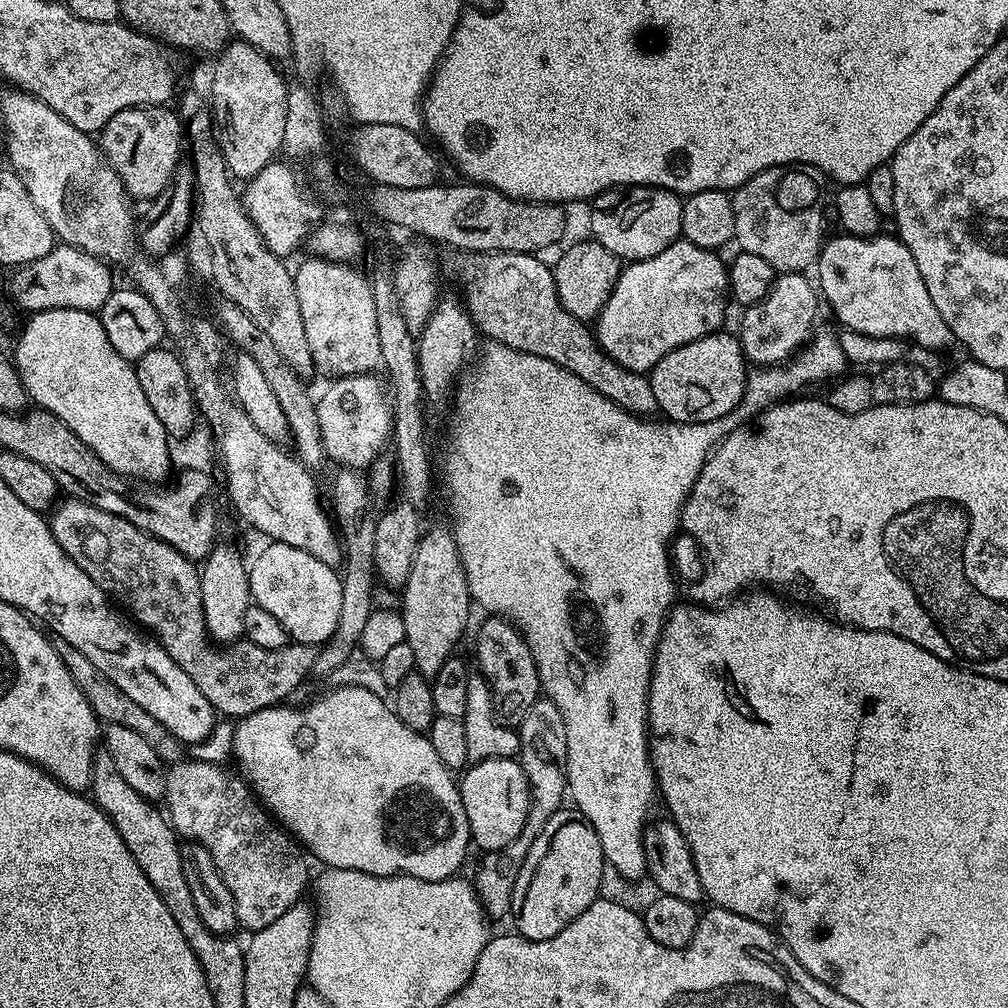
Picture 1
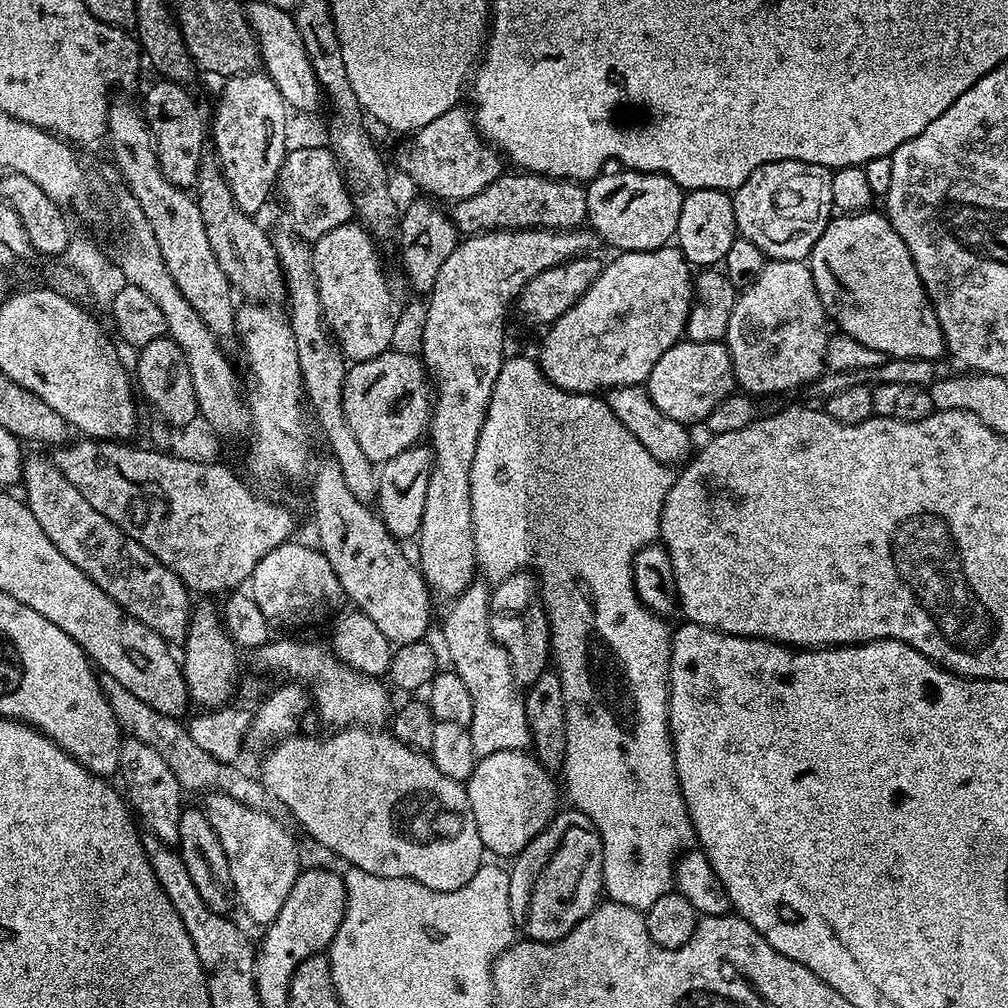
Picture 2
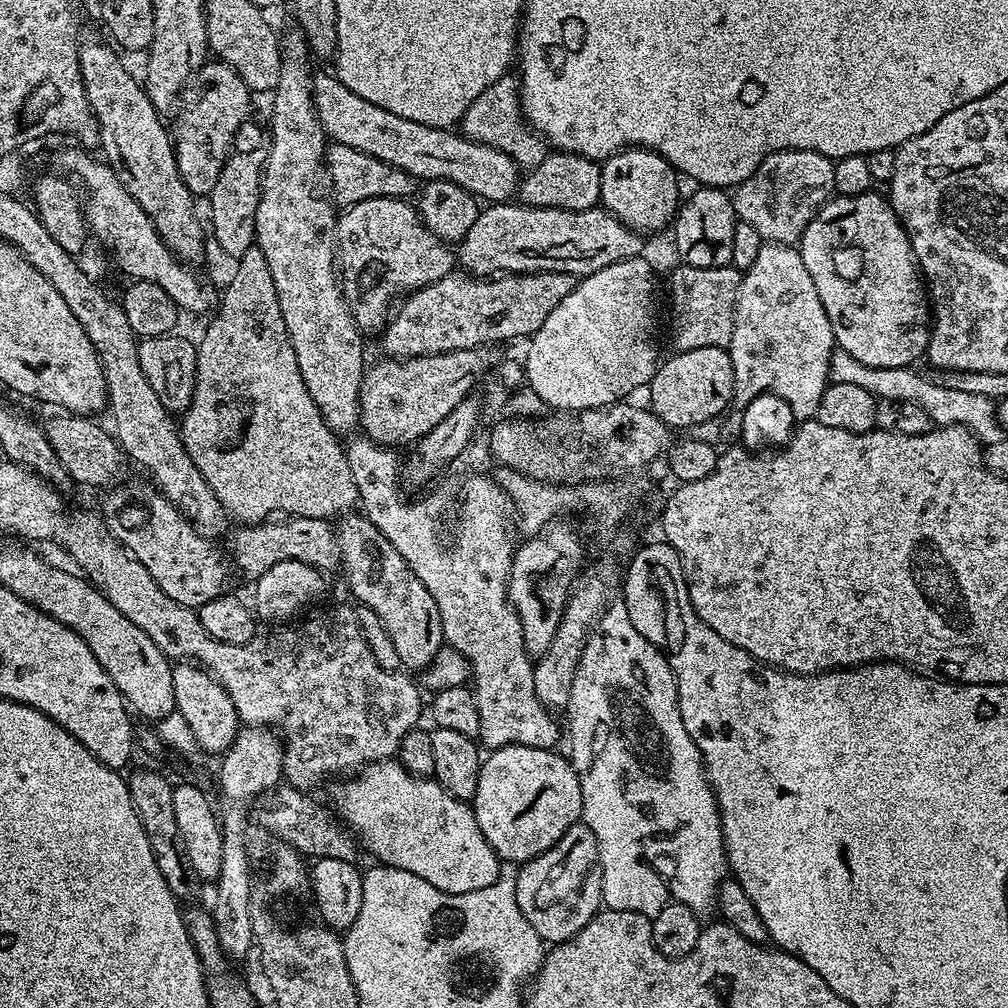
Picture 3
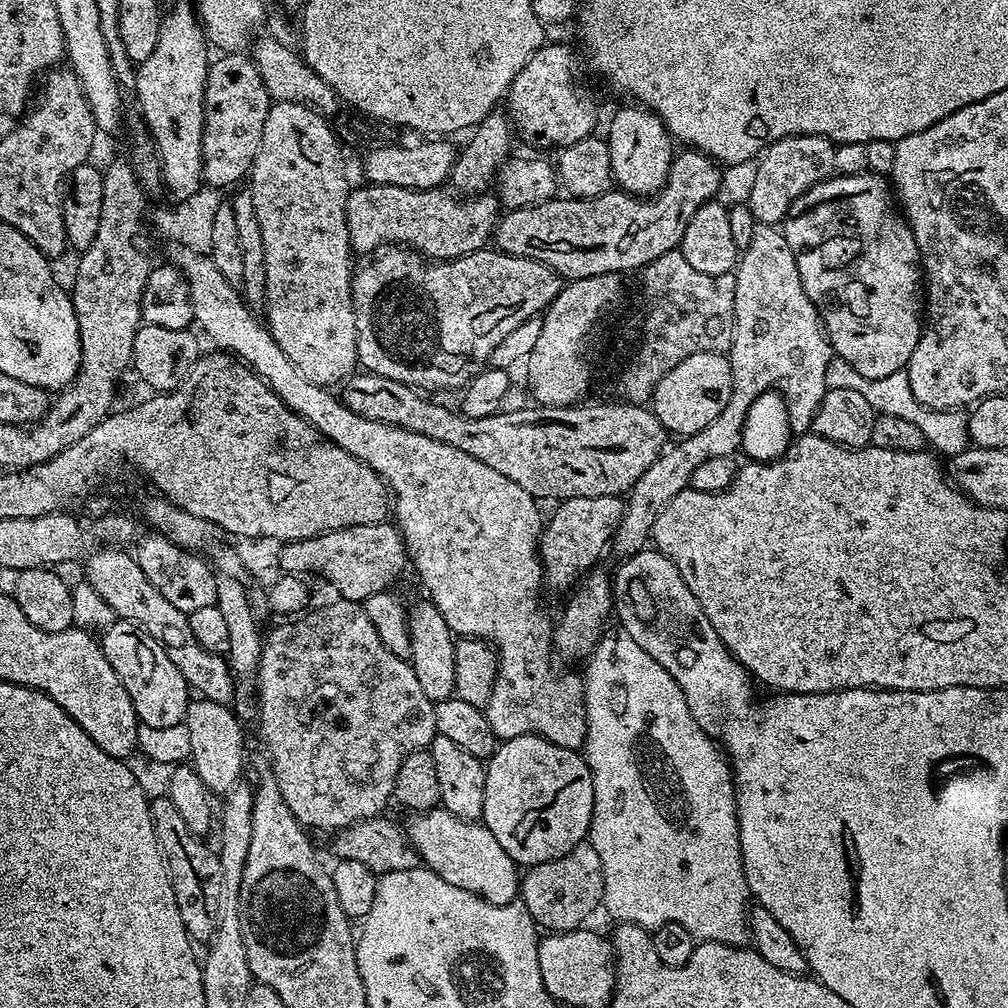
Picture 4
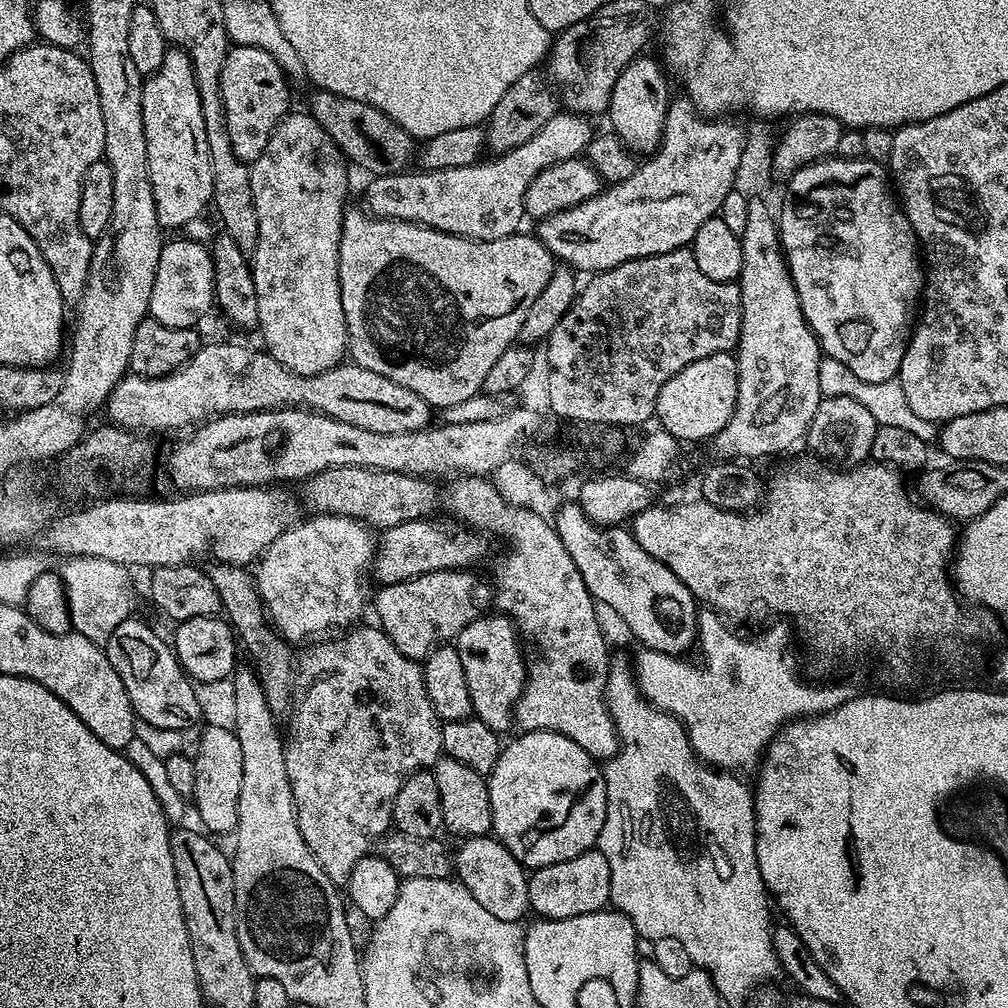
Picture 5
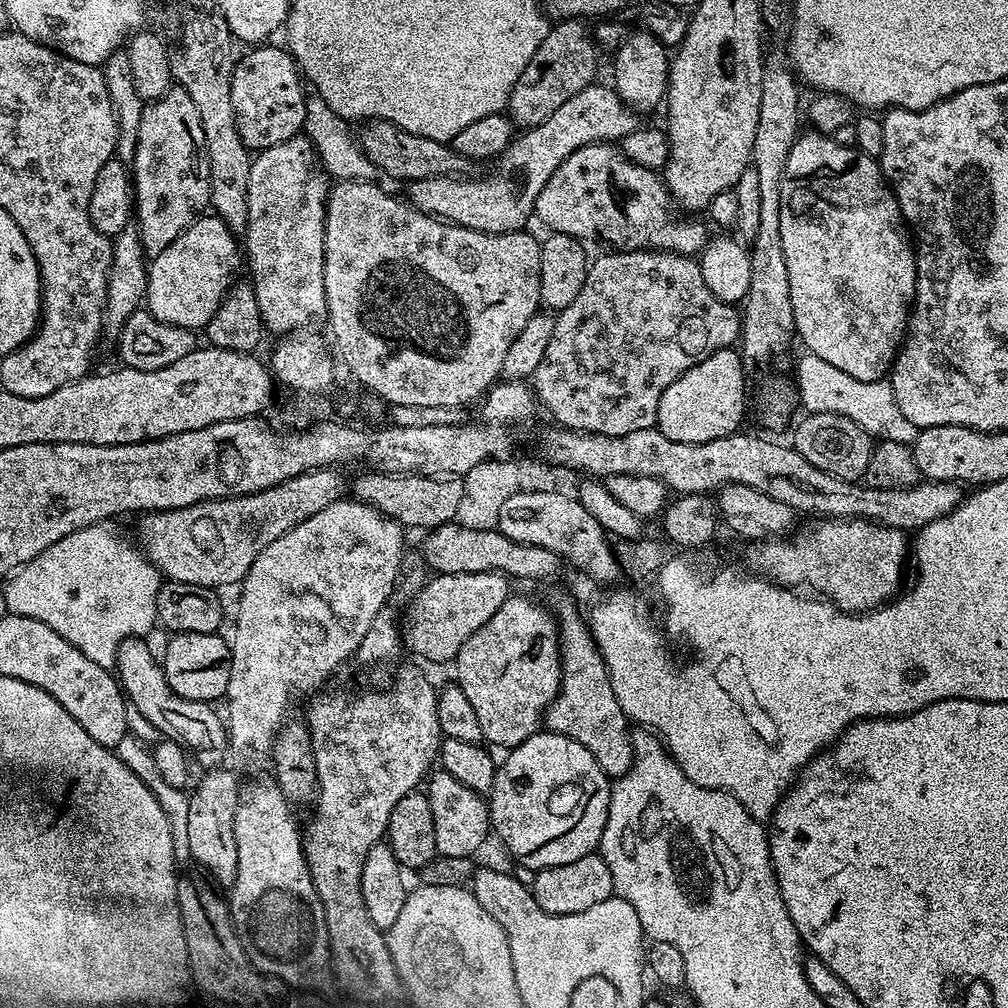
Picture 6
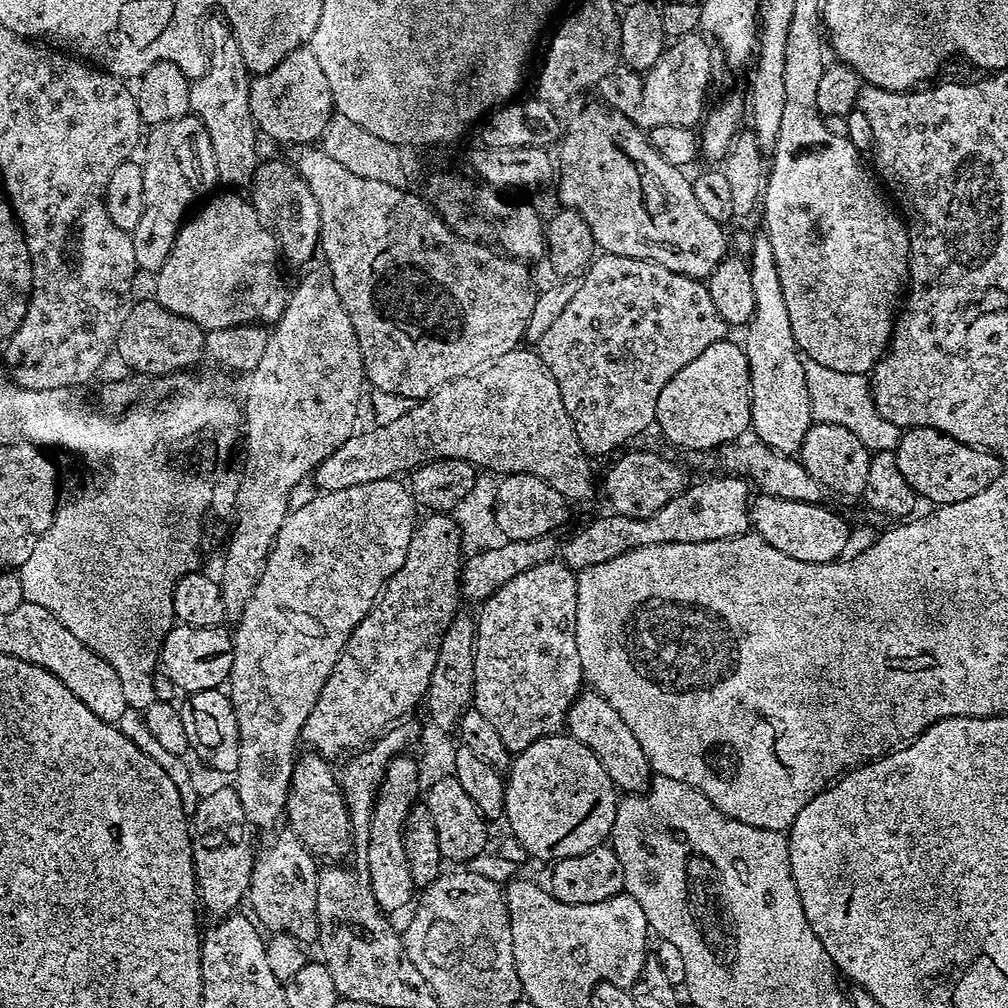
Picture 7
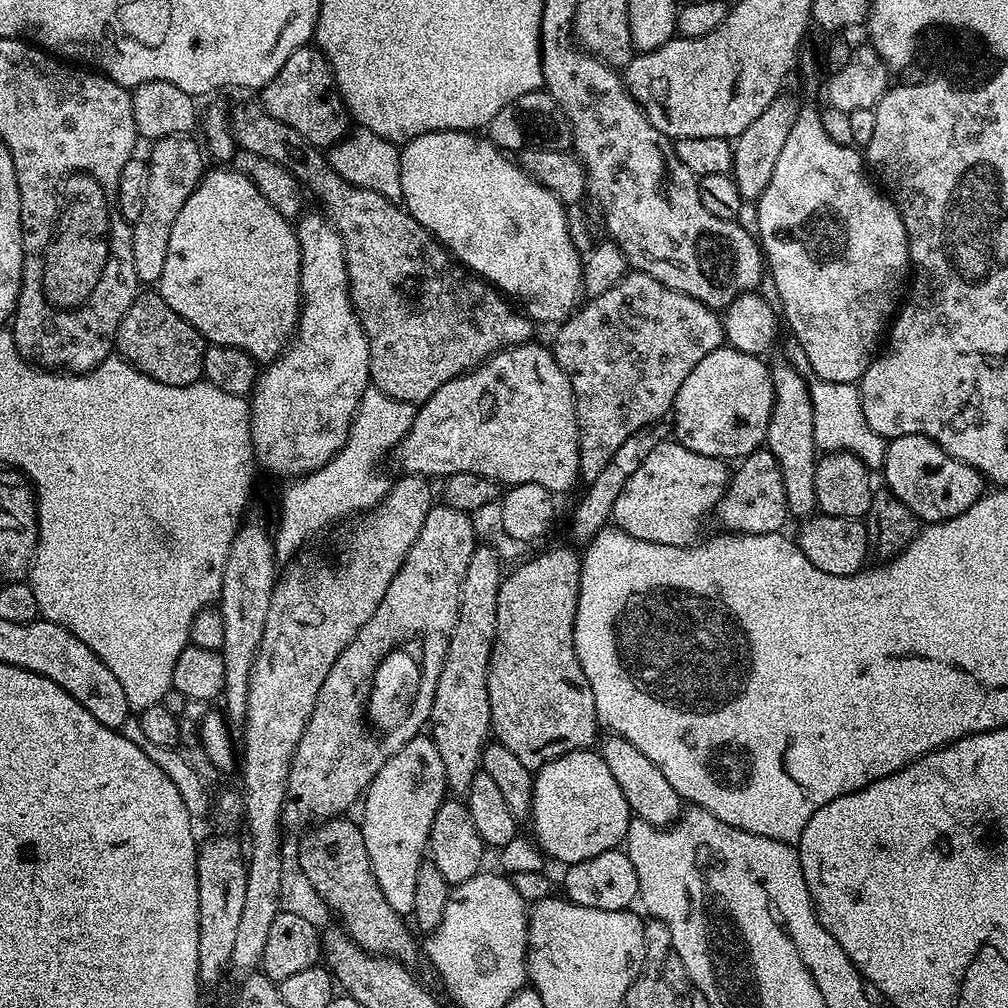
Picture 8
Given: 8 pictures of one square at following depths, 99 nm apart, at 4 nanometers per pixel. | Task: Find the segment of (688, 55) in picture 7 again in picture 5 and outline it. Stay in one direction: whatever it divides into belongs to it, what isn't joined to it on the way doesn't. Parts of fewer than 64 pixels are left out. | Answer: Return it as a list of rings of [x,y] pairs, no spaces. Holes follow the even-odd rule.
[[[557,111],[550,122],[530,138],[530,142],[522,142],[522,146],[514,150],[499,153],[492,158],[496,160],[486,158],[454,170],[405,170],[372,176],[363,203],[377,218],[412,220],[415,224],[437,228],[451,236],[462,236],[465,240],[506,238],[519,229],[516,227],[520,223],[525,223],[524,199],[530,182],[560,160],[577,159],[593,138],[592,124],[589,117],[581,116],[579,112]]]

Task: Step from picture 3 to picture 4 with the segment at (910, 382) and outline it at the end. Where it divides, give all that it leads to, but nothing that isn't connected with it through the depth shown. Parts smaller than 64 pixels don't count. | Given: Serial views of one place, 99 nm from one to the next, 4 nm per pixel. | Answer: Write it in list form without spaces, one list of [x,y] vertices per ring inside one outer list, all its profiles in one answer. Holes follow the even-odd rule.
[[[833,355],[832,361],[826,366],[826,382],[829,388],[858,390],[858,394],[862,394],[862,398],[866,398],[866,402],[870,402],[873,410],[881,416],[901,416],[914,422],[914,426],[918,426],[918,430],[922,430],[925,441],[929,445],[933,444],[931,447],[941,457],[957,456],[962,454],[962,450],[970,447],[968,416],[960,410],[937,410],[922,406],[922,402],[918,402],[918,398],[914,398],[914,394],[908,387],[902,387],[902,376],[899,372],[886,374],[886,378],[865,378],[862,374],[858,374],[858,370],[854,370],[854,366],[850,366],[850,362],[846,362],[841,356]]]

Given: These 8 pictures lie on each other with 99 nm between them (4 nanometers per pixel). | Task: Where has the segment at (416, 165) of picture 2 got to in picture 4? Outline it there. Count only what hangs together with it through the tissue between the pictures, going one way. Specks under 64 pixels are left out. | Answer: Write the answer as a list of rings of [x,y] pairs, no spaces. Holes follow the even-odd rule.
[[[545,42],[518,70],[506,93],[506,115],[515,131],[536,148],[559,150],[593,135],[600,120],[596,96],[580,77],[580,60],[568,44]]]

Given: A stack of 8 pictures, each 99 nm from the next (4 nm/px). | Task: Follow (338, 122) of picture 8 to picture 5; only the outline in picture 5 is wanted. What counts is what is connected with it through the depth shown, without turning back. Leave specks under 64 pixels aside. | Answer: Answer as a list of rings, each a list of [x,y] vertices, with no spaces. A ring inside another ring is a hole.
[[[241,44],[229,47],[226,54],[226,62],[222,66],[222,78],[220,79],[220,97],[224,107],[226,118],[226,130],[230,130],[230,142],[234,146],[234,154],[245,162],[257,160],[266,150],[266,142],[270,142],[270,134],[279,126],[280,121],[289,115],[288,88],[290,81],[284,71],[266,54],[266,50],[258,50],[258,46],[242,46]]]

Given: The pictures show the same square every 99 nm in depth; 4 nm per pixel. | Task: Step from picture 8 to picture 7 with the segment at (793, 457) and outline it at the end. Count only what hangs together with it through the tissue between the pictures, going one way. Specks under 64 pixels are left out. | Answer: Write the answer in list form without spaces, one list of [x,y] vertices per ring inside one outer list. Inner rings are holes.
[[[760,234],[750,255],[750,271],[754,282],[754,302],[756,310],[746,326],[748,341],[742,347],[750,366],[750,384],[752,386],[752,426],[751,435],[759,443],[770,446],[784,456],[795,457],[800,451],[807,431],[814,423],[810,406],[810,390],[806,390],[806,370],[799,346],[796,345],[794,330],[790,327],[790,310],[786,310],[786,294],[782,292],[780,268],[776,265],[776,255],[772,241],[767,235]]]

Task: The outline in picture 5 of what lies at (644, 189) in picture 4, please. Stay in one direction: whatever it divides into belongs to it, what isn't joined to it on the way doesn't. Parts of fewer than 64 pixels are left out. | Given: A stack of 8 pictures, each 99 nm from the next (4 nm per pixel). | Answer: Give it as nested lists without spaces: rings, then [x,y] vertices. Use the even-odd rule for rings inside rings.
[[[648,54],[637,56],[636,59],[629,62],[626,70],[622,70],[622,74],[618,74],[618,82],[614,82],[614,90],[610,94],[606,119],[612,123],[609,124],[611,131],[615,132],[616,137],[634,154],[655,152],[657,146],[660,145],[662,130],[666,122],[670,103],[669,77],[661,61],[656,60],[651,60]]]

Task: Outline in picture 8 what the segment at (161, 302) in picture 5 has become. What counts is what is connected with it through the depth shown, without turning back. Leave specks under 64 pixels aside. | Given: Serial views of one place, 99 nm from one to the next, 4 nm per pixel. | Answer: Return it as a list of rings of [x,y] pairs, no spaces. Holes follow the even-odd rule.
[[[232,166],[217,167],[220,168],[217,172],[209,171],[201,179],[194,194],[186,198],[186,206],[182,206],[177,220],[174,221],[174,230],[170,230],[170,246],[166,246],[166,263],[162,269],[162,278],[158,282],[158,295],[164,299],[166,306],[170,306],[170,310],[174,310],[182,318],[186,318],[190,326],[197,328],[209,345],[237,348],[250,353],[257,362],[271,362],[277,360],[281,352],[292,343],[296,335],[296,324],[300,321],[300,243],[296,237],[293,221],[287,216],[278,214],[278,210],[274,210],[274,206],[270,206],[270,202],[262,198],[251,175],[244,173],[243,176],[242,173],[228,167]]]

